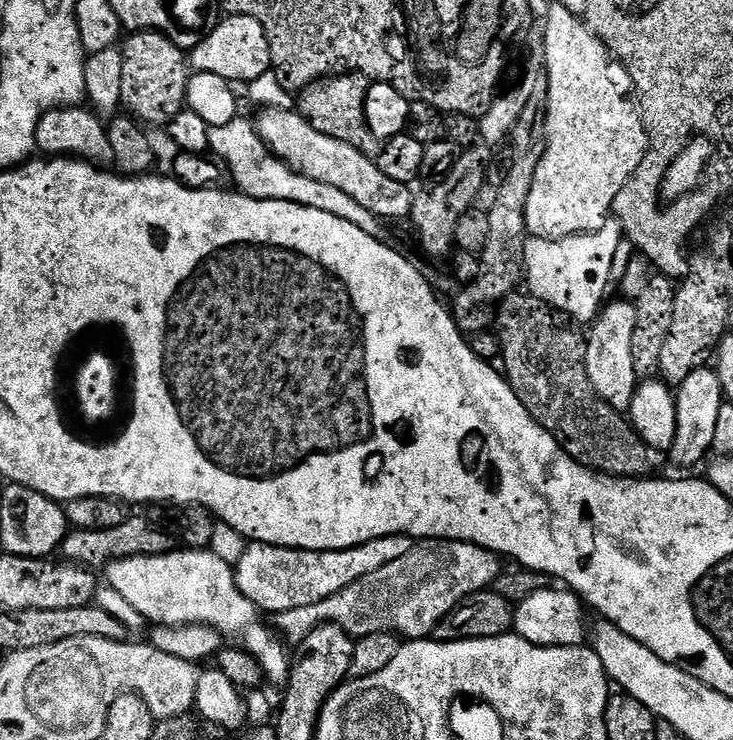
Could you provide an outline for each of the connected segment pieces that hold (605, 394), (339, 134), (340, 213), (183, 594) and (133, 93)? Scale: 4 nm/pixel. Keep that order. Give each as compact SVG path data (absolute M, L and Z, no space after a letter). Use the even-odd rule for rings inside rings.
M616 300L605 303L600 315L592 321L586 336L586 374L602 398L616 412L627 413L632 407L632 399L638 387L638 377L634 370L634 353L630 350L630 341L634 339L634 322L636 321L635 303Z
M348 72L343 76L316 80L299 93L298 111L306 118L306 122L310 122L310 126L314 126L314 130L330 138L338 138L338 142L346 142L346 146L354 146L354 150L374 158L380 153L382 142L366 122L366 94L369 83L368 77L360 72Z
M237 116L232 120L230 128L217 129L214 136L214 152L227 165L235 185L255 200L293 201L298 205L310 206L311 209L323 210L342 218L343 221L358 226L375 240L389 239L385 223L379 217L370 214L364 206L359 206L354 198L325 183L298 175L288 164L282 163L262 142L255 123L250 118L248 120Z
M173 550L161 556L113 560L107 565L107 572L107 587L118 590L118 594L122 594L122 598L126 598L145 621L171 628L183 624L205 624L225 638L237 636L244 651L263 666L269 685L283 685L287 681L290 656L284 653L285 641L260 621L260 609L238 590L233 565L222 562L222 558L210 550Z
M147 31L131 33L123 41L122 51L124 61L122 62L121 105L141 125L167 126L186 108L190 60L185 49L174 46L174 42L170 42L170 38L161 32Z

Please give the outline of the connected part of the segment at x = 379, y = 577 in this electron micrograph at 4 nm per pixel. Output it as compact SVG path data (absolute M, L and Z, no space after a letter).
M433 540L413 543L412 549L402 558L382 566L382 570L374 570L374 574L366 574L366 578L358 578L358 582L350 582L338 594L330 598L322 598L322 602L314 602L314 606L298 606L298 610L286 610L275 617L274 628L289 645L299 646L319 624L337 624L346 630L353 638L378 634L379 632L394 632L405 641L423 640L431 637L436 631L438 622L450 614L466 598L476 592L491 589L502 571L501 557L495 552L489 552L478 544L468 544L464 540Z

